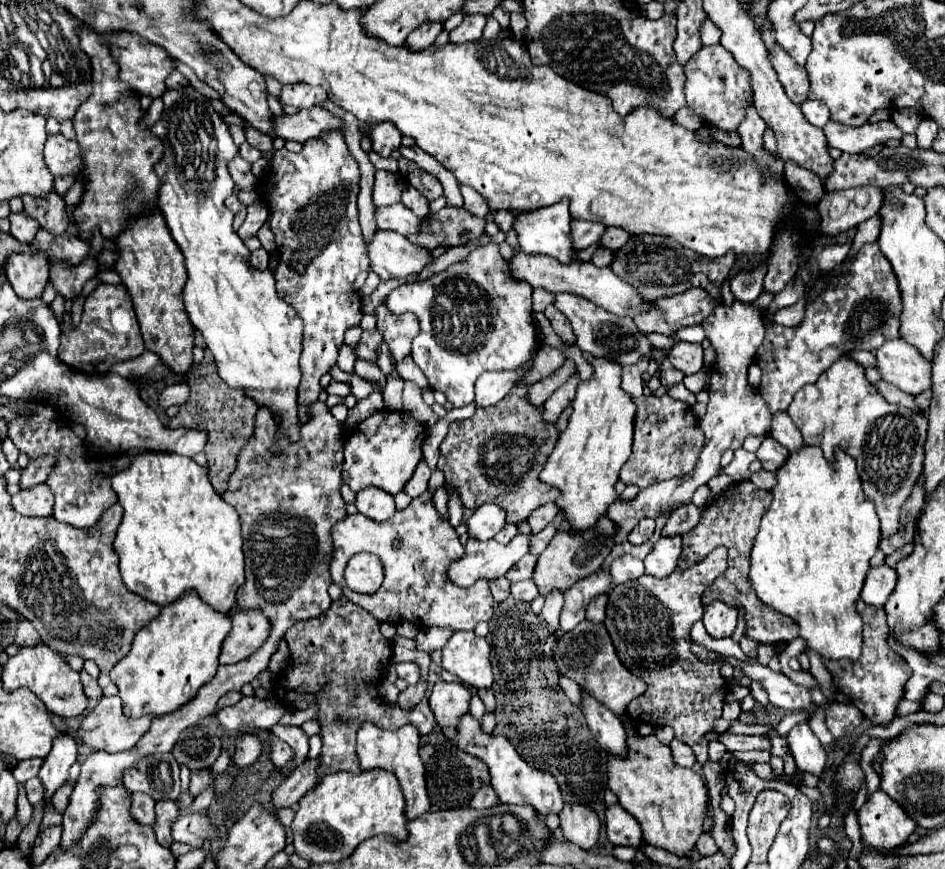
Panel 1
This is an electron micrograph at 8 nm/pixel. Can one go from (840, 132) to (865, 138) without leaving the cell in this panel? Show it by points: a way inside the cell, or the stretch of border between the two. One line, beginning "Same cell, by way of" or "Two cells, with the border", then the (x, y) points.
Same cell, by way of (853, 139)

